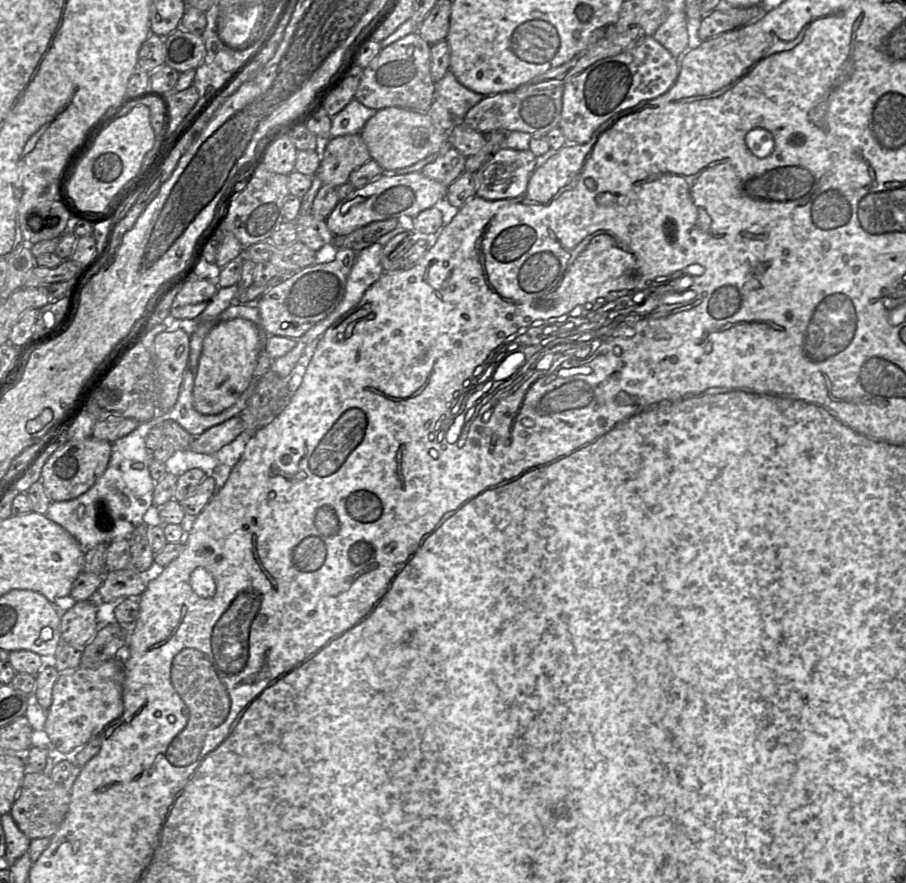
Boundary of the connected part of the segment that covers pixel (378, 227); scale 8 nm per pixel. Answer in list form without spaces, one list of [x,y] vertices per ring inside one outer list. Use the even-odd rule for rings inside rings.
[[[396,218],[374,221],[366,226],[360,227],[349,234],[334,236],[331,244],[336,249],[351,249],[359,252],[374,243],[386,233],[398,226]]]

